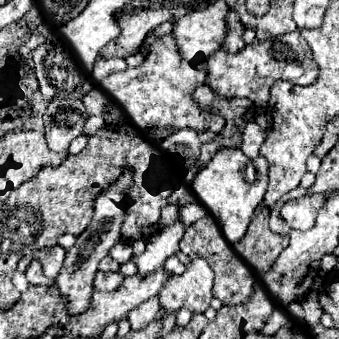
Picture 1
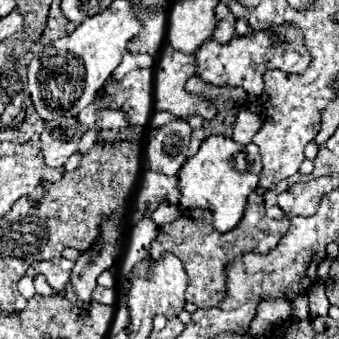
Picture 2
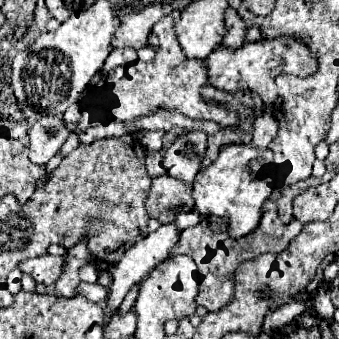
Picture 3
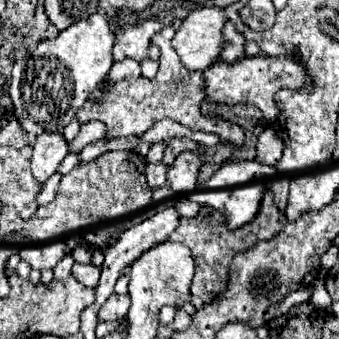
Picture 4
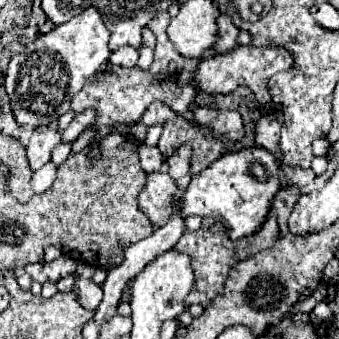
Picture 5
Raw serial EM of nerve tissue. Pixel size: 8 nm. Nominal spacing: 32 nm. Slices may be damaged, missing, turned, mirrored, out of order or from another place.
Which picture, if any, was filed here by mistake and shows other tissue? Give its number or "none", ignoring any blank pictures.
none

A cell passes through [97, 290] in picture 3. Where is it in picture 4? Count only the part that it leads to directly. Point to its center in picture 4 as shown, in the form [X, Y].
[90, 275]

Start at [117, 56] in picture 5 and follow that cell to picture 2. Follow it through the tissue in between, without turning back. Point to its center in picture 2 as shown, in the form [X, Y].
[132, 61]

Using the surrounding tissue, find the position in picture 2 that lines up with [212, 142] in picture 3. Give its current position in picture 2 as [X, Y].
[192, 136]

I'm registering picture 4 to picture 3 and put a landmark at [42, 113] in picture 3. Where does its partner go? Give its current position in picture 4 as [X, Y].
[44, 124]

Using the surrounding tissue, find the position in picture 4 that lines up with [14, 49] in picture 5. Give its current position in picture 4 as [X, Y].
[15, 55]

